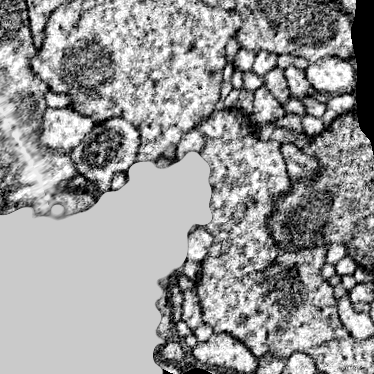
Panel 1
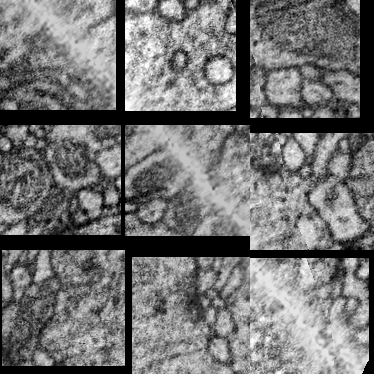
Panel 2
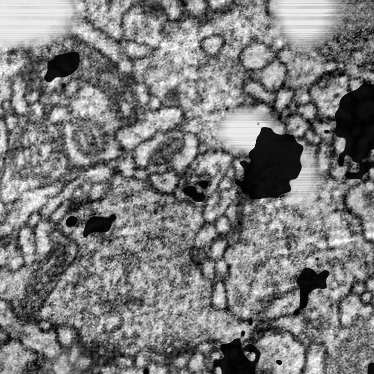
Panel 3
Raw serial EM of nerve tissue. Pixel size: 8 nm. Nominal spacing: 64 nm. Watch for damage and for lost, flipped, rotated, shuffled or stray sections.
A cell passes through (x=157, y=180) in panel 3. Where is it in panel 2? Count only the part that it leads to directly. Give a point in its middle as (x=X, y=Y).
(x=151, y=214)

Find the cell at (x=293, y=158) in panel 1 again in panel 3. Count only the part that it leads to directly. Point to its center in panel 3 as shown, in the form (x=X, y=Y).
(x=365, y=201)

